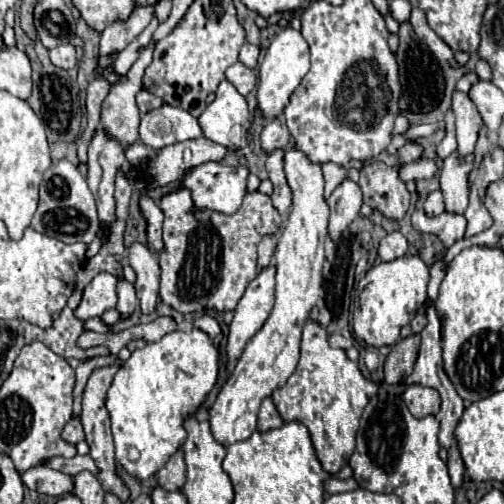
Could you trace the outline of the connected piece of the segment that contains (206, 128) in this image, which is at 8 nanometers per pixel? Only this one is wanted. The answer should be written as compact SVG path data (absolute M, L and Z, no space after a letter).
M221 81L215 101L199 115L199 125L207 139L227 147L229 151L243 149L251 127L245 97L239 95L229 81Z

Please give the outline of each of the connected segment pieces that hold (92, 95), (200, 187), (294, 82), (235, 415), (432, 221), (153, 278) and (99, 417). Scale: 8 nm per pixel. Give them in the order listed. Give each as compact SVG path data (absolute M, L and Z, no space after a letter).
M99 77L93 79L87 87L87 117L89 117L89 123L87 123L87 129L81 137L81 141L79 141L79 151L77 153L79 153L81 161L87 159L87 145L91 141L95 129L101 123L101 103L107 97L109 89L111 89L111 83L107 83L105 79L99 79Z
M203 163L191 169L183 187L189 187L193 201L201 209L215 209L225 215L235 213L247 193L247 167L227 167L221 163Z
M285 27L279 35L273 37L271 45L267 47L265 59L263 59L261 67L259 67L257 103L259 103L259 109L263 111L265 117L275 119L277 115L283 113L283 109L285 109L291 93L301 83L301 79L305 77L307 71L309 71L309 45L303 39L301 31L297 31L293 27Z
M285 151L285 177L293 191L293 205L289 215L283 221L283 233L279 237L273 265L277 269L277 289L275 305L265 325L257 335L247 343L241 359L235 369L229 373L225 385L221 387L213 409L209 411L209 423L213 437L221 445L231 445L235 441L249 439L257 429L257 411L259 403L271 395L277 387L285 385L289 375L295 371L299 361L299 343L301 331L313 309L319 287L321 287L321 269L323 269L323 243L327 239L327 221L329 207L323 197L323 173L319 163L311 163L303 151Z
M445 211L443 215L437 215L437 217L413 215L411 221L413 221L413 227L417 231L437 235L445 243L445 247L451 247L455 241L465 237L467 219L463 219L463 215L459 215L459 213Z
M131 243L127 249L127 259L133 271L137 273L135 289L137 297L141 301L143 313L153 313L159 293L159 261L157 255L143 243Z
M109 365L109 367L101 367L95 369L93 375L87 381L85 393L83 393L83 413L81 413L81 423L85 429L85 437L87 437L87 445L89 445L89 455L93 457L99 473L97 479L103 485L105 493L113 493L115 497L121 499L121 503L129 501L129 487L123 483L123 479L117 473L117 461L115 461L115 451L113 451L113 437L111 437L111 429L109 429L109 413L105 409L105 393L113 381L113 375L117 371L117 365Z

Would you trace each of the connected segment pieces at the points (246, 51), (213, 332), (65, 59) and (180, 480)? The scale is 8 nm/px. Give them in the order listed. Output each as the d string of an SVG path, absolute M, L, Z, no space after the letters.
M245 43L245 45L241 47L239 61L241 61L243 65L247 65L249 69L255 69L257 57L259 57L259 47L255 47L255 45L251 45L251 43Z
M208 313L203 314L194 321L194 327L203 330L211 338L215 338L220 332L220 325L217 320Z
M71 43L67 45L59 45L55 49L49 51L49 57L51 57L51 63L55 67L61 67L61 69L73 69L77 65L77 57L75 57L75 47Z
M177 449L175 455L169 457L169 461L165 463L165 467L161 467L157 471L159 477L159 485L165 491L179 491L185 483L185 459L183 459L183 451Z

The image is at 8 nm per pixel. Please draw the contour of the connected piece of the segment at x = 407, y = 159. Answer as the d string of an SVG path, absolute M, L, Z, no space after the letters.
M407 141L403 147L401 147L401 159L399 163L405 165L405 163L411 163L411 161L417 161L423 157L423 147L415 141Z

